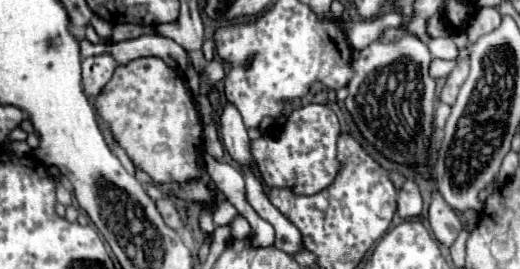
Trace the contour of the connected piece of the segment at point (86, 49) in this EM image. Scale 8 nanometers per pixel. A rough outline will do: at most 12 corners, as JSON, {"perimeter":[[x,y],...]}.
{"perimeter":[[80,38],[82,58],[104,54],[106,42],[92,44],[88,38]]}

